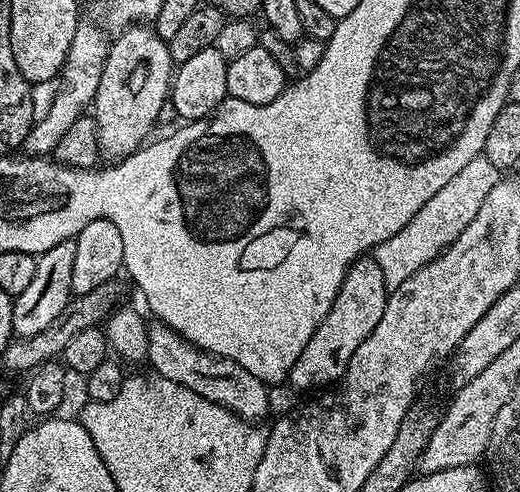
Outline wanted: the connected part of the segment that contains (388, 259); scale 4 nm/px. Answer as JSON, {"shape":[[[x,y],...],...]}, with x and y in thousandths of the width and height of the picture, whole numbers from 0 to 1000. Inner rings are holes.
{"shape":[[[935,315],[913,319],[894,331],[894,339],[887,339],[887,348],[879,348],[879,356],[871,356],[871,364],[863,364],[863,372],[856,372],[856,380],[848,380],[848,388],[840,388],[840,396],[833,396],[833,404],[825,404],[825,413],[817,413],[817,421],[810,421],[810,429],[802,429],[802,437],[794,437],[794,445],[787,445],[771,470],[763,470],[763,478],[725,500],[717,520],[733,543],[733,559],[740,559],[746,589],[771,583],[787,559],[810,551],[810,543],[846,522],[875,492],[879,478],[887,478],[887,470],[910,453],[910,437],[925,429],[933,396],[948,388],[962,364],[962,343],[948,339]]]}

